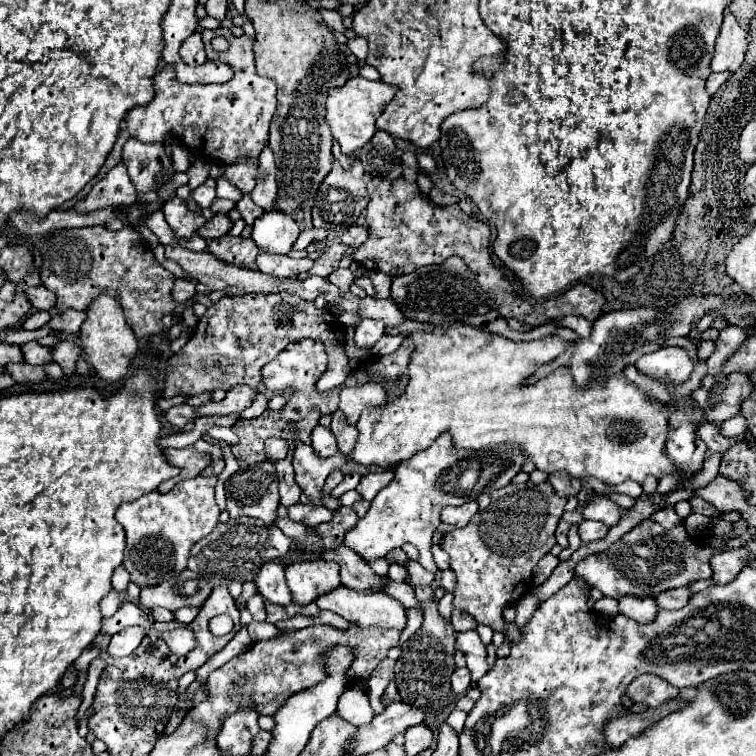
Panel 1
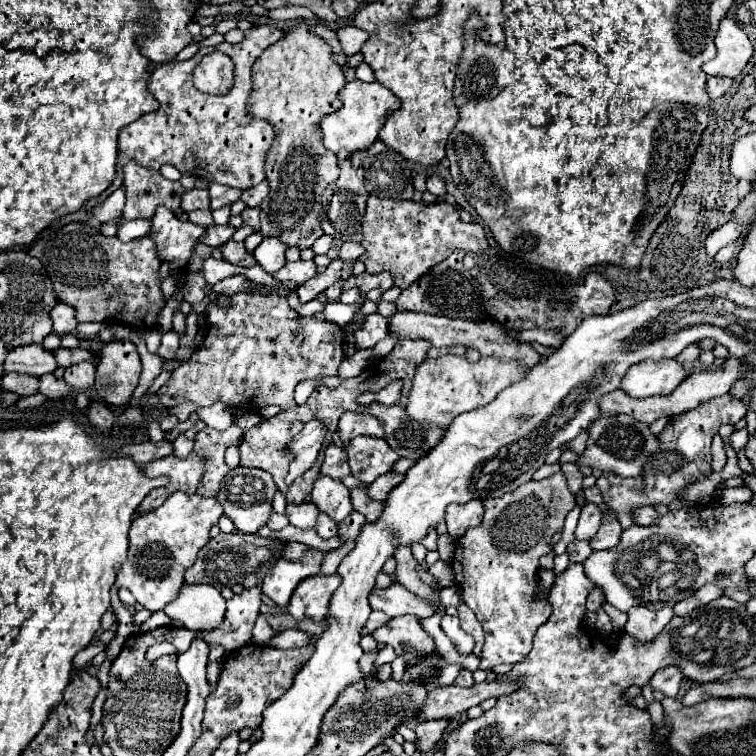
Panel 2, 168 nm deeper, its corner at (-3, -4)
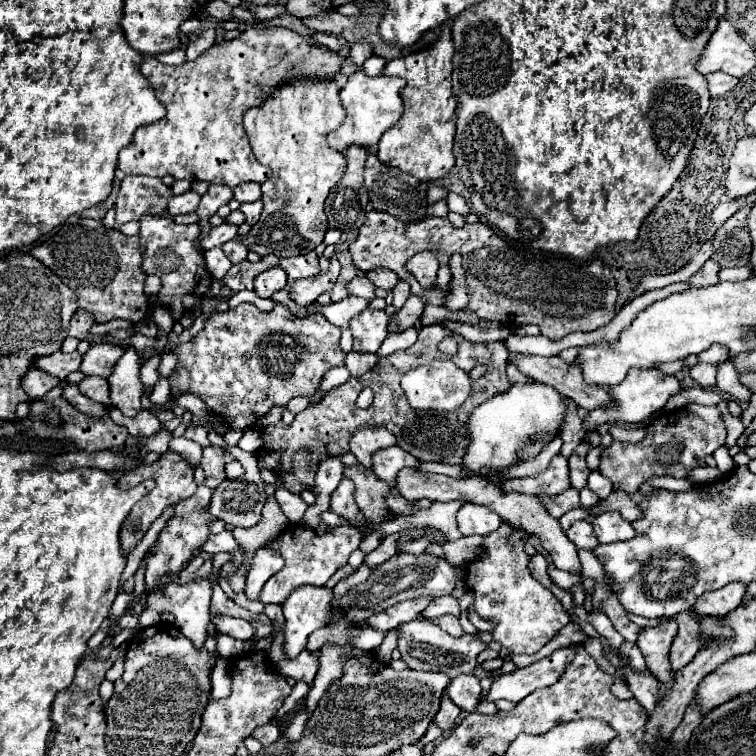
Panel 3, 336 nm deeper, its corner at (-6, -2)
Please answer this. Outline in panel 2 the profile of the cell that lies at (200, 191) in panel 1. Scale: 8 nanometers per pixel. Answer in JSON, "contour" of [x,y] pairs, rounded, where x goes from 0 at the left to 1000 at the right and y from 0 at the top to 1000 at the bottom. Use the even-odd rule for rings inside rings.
{"contour":[[[253,251],[253,254],[245,254],[242,259],[242,267],[239,267],[239,278],[245,280],[253,280],[253,278],[271,278],[276,275],[279,270],[279,262],[276,262],[276,251]]]}

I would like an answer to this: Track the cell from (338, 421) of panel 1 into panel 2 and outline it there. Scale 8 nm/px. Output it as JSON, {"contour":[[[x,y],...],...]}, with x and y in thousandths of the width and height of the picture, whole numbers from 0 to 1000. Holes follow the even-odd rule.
{"contour":[[[470,577],[456,590],[459,608],[470,632],[480,640],[493,638],[499,630],[517,622],[517,614],[528,608],[528,601],[512,587],[509,579]]]}

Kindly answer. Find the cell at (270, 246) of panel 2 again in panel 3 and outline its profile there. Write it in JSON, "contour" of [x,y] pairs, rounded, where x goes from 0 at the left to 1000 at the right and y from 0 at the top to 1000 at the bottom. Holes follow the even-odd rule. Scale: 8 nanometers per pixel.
{"contour":[[[362,352],[352,360],[347,360],[339,370],[336,370],[336,386],[344,392],[344,394],[357,394],[362,386],[373,384],[378,378],[378,362],[373,360],[370,352]]]}

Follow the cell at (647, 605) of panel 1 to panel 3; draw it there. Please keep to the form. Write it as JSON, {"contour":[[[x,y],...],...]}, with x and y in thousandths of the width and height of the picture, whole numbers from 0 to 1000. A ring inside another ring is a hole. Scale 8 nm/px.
{"contour":[[[886,817],[884,825],[849,833],[844,841],[844,849],[841,849],[847,862],[852,865],[857,886],[876,905],[892,899],[892,889],[884,876],[884,862],[886,862],[886,854],[889,854],[894,836],[897,836],[894,820]]]}

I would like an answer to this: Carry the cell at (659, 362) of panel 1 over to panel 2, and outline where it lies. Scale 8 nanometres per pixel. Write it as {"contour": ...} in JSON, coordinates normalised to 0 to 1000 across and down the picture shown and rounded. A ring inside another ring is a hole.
{"contour":[[[877,474],[872,479],[853,476],[832,487],[832,495],[827,497],[827,505],[821,508],[821,513],[837,526],[882,524],[906,500],[909,500],[909,492],[903,481],[896,479],[893,474]]]}

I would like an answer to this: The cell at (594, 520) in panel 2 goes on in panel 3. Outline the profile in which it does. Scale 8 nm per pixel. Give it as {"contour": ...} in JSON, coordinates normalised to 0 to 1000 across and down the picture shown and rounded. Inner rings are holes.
{"contour":[[[775,688],[759,690],[754,696],[754,701],[749,704],[749,709],[762,720],[762,725],[770,725],[770,728],[780,728],[783,730],[791,722],[791,714],[786,709],[786,698]]]}

